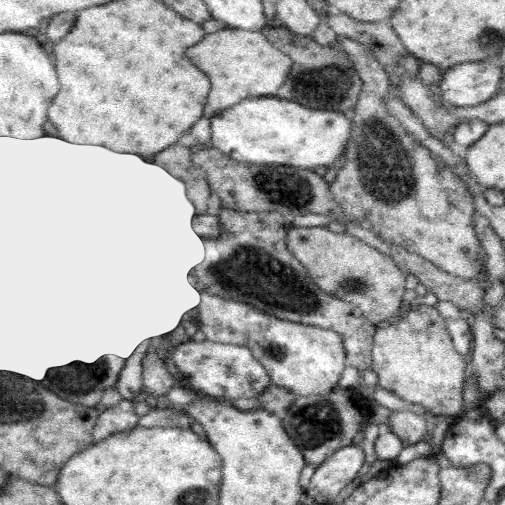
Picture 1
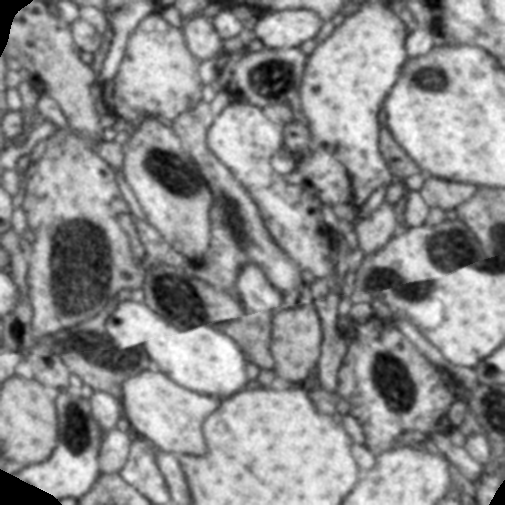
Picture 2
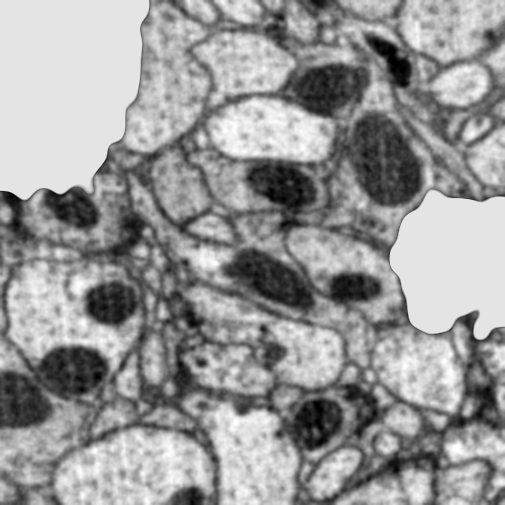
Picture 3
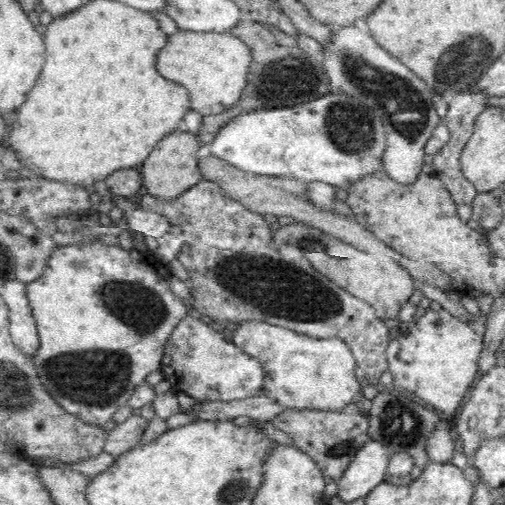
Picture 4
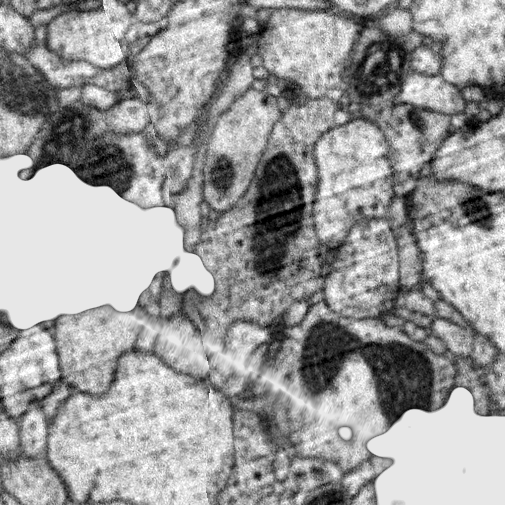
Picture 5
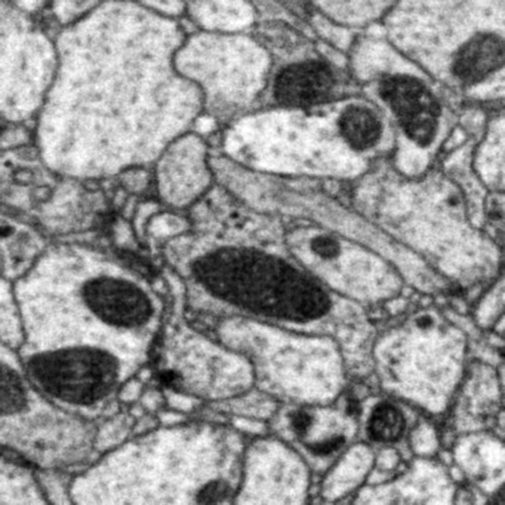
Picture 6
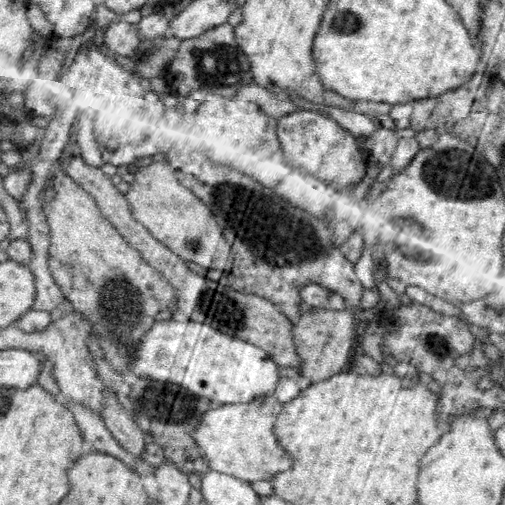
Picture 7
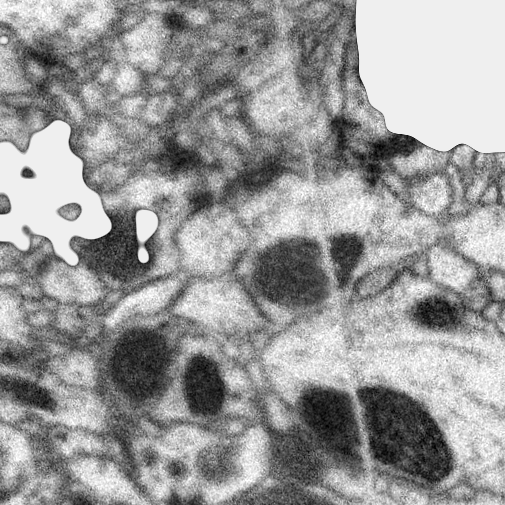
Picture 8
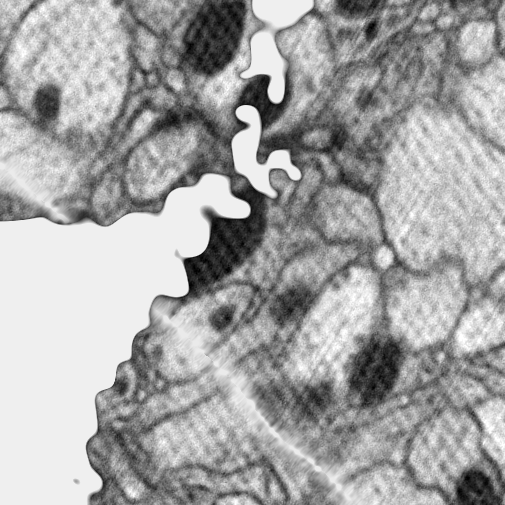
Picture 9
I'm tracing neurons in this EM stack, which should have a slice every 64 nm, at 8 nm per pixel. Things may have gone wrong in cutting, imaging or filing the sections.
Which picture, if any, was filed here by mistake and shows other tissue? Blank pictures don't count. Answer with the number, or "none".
8

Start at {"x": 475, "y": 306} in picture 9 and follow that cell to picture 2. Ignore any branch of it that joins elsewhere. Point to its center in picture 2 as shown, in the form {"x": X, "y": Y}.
{"x": 139, "y": 471}

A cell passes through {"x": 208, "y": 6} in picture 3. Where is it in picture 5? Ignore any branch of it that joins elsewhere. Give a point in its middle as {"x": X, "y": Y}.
{"x": 33, "y": 424}

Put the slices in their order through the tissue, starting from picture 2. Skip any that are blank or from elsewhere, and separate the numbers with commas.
2, 3, 1, 7, 9, 6, 4, 5

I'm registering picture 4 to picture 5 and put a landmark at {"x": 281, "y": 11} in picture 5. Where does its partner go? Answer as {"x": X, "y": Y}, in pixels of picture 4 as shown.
{"x": 479, "y": 341}

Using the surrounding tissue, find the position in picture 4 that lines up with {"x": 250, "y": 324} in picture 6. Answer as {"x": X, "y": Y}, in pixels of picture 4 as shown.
{"x": 262, "y": 325}

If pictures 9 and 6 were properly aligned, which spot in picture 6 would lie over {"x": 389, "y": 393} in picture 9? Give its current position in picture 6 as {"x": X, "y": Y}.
{"x": 325, "y": 64}

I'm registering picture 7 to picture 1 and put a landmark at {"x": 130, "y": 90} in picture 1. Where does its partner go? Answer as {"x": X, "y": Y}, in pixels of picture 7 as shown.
{"x": 349, "y": 443}

